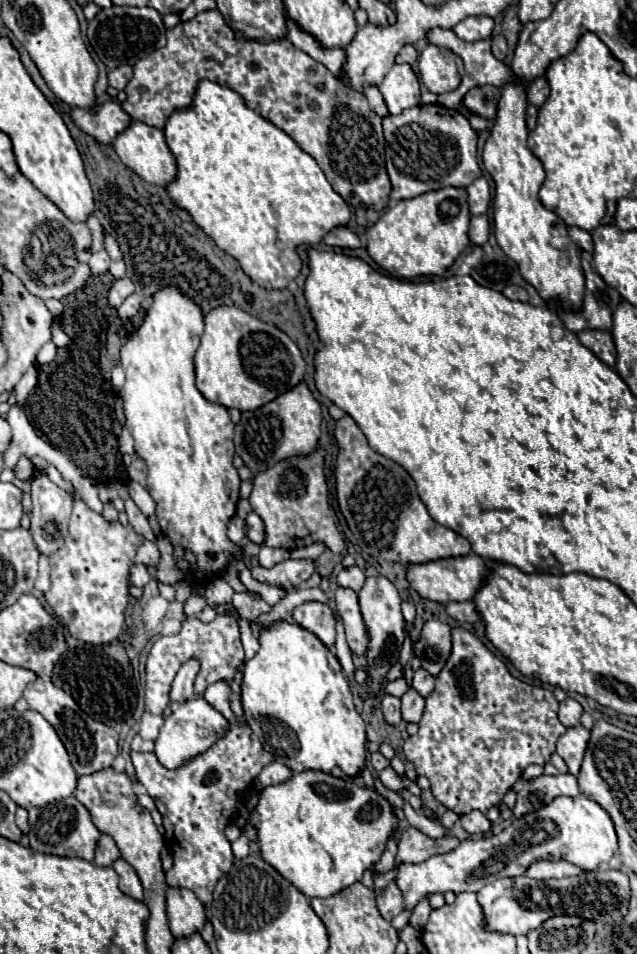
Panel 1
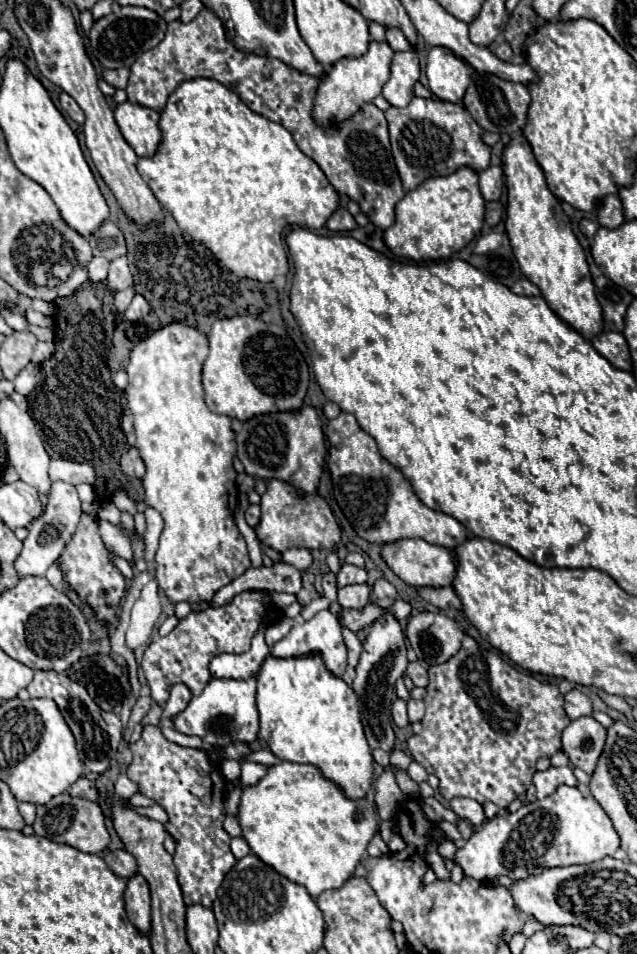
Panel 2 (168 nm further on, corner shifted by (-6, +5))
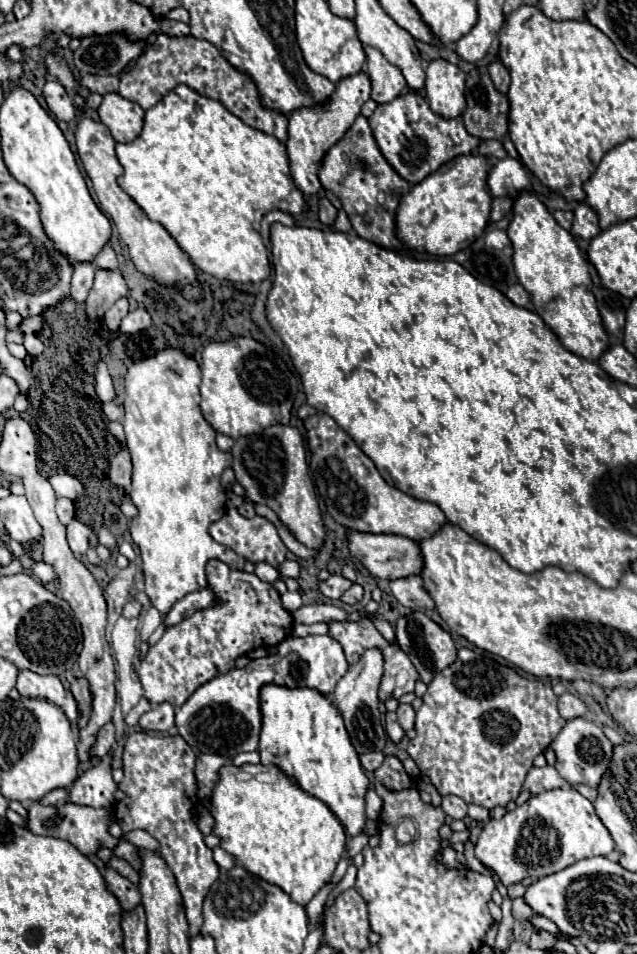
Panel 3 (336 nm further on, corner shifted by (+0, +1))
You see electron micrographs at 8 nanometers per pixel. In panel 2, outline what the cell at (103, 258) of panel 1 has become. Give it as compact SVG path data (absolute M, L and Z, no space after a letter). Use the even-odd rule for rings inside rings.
M93 258L87 266L87 274L89 274L89 280L91 282L101 282L107 278L107 268L109 268L109 262L105 258Z

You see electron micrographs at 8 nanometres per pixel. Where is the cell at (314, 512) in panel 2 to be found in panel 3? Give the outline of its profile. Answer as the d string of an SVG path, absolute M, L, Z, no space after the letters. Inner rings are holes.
M225 512L225 516L221 520L217 520L215 524L211 524L209 528L213 540L217 540L219 544L225 544L227 548L235 550L237 554L241 554L243 558L251 560L251 562L267 562L271 566L279 566L285 556L287 556L287 548L283 544L283 540L279 538L277 526L273 522L269 522L263 516L255 516L255 518L243 518L237 512Z

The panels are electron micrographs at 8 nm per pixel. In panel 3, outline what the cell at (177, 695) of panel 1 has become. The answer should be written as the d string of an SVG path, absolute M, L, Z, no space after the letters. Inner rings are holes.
M163 702L163 704L155 704L149 712L145 712L139 724L143 730L167 732L173 726L173 716L175 716L175 706L169 702Z

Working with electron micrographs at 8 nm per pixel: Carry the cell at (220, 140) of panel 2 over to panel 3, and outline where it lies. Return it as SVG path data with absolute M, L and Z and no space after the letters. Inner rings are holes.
M185 84L173 88L145 112L143 132L131 144L117 144L117 158L125 168L125 174L119 178L119 186L151 220L165 226L195 266L219 280L241 284L267 280L271 276L271 266L259 232L263 214L281 210L299 218L309 210L305 194L293 182L283 142L247 126L219 100L201 96Z

